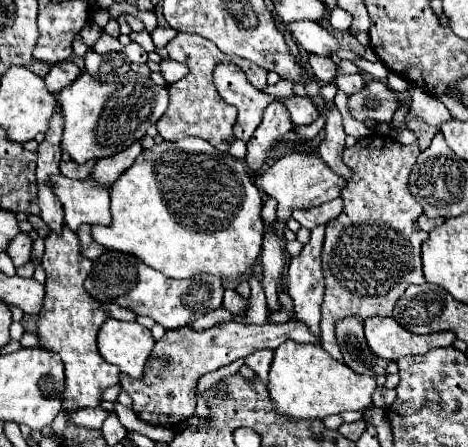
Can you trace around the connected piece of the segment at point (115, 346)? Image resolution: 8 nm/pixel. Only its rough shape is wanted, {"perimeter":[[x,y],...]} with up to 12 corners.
{"perimeter":[[108,318],[98,352],[142,378],[154,338],[138,322]]}

